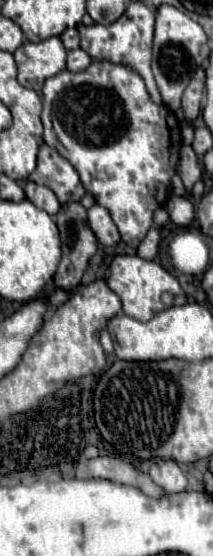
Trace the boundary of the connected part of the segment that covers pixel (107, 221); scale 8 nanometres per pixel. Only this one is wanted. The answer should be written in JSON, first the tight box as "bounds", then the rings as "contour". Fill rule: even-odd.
{"bounds":[89,205,119,245],"contour":[[[93,205],[89,211],[89,227],[93,229],[97,241],[101,245],[117,245],[119,243],[119,231],[115,223],[111,221],[109,211],[105,211],[101,205]]]}

